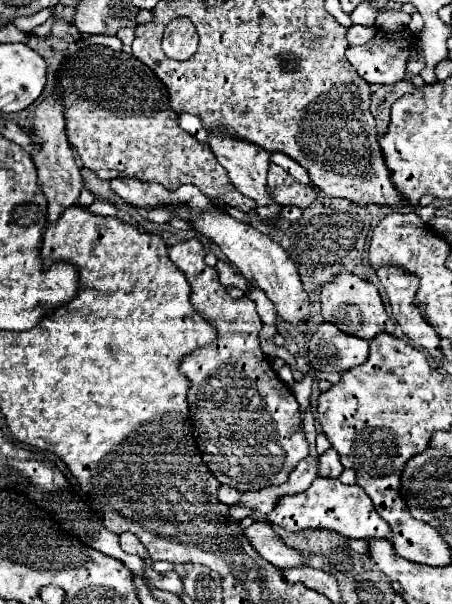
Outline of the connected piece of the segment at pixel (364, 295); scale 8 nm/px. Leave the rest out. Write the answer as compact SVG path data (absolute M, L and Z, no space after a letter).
M341 272L339 276L335 276L331 282L323 286L321 316L327 322L335 324L341 332L357 338L365 338L365 340L371 340L379 332L389 332L389 334L395 332L395 322L387 316L377 286L349 272Z

